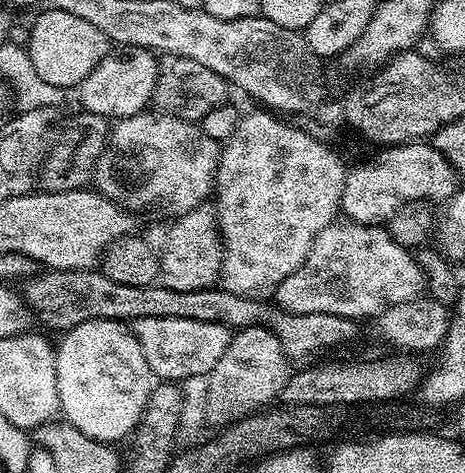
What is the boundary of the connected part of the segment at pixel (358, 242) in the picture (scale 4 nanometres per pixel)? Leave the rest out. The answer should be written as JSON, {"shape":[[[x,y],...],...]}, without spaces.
{"shape":[[[350,220],[330,221],[317,232],[309,243],[307,260],[287,280],[278,284],[276,293],[289,294],[293,302],[305,302],[304,313],[327,312],[328,314],[343,314],[347,318],[362,320],[361,318],[376,319],[378,314],[388,310],[395,304],[413,302],[422,297],[426,289],[426,274],[421,269],[416,257],[408,249],[402,247],[389,235],[384,225],[365,225]]]}

